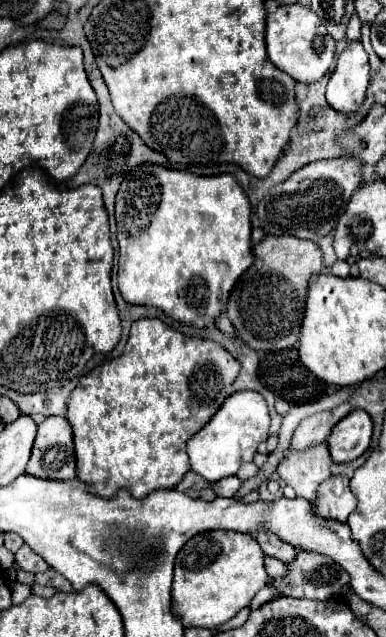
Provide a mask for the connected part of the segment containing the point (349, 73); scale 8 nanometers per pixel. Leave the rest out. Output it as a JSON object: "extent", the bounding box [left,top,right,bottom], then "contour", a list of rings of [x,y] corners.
{"extent":[326,42,368,116],"contour":[[[350,42],[338,56],[336,70],[332,72],[326,88],[326,100],[336,112],[354,116],[364,104],[368,82],[368,54],[360,42]]]}

